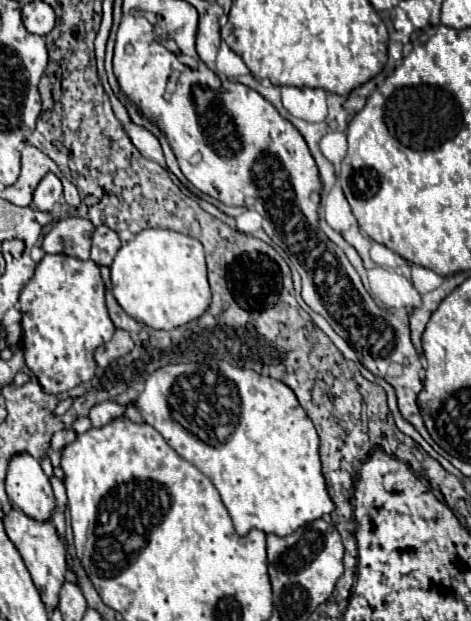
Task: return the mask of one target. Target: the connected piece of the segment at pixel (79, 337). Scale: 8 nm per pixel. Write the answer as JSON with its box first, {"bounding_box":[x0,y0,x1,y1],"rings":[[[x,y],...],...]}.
{"bounding_box":[21,254,115,394],"rings":[[[45,254],[21,296],[21,326],[25,364],[47,394],[67,392],[95,376],[93,354],[111,340],[115,326],[105,306],[105,284],[93,260]]]}

